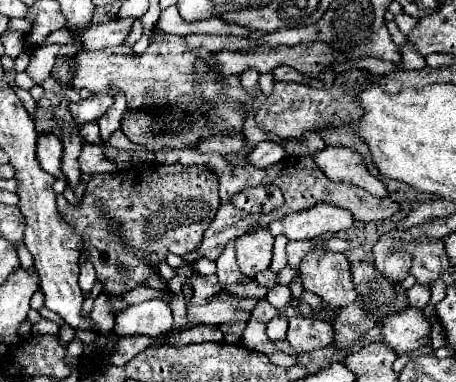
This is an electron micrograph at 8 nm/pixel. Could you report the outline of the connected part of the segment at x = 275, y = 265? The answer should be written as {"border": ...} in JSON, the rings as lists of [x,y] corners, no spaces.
{"border":[[[278,236],[276,242],[274,242],[274,258],[272,258],[272,264],[270,264],[270,268],[274,272],[280,272],[286,266],[286,262],[288,262],[286,244],[288,244],[288,238],[284,238],[284,236]]]}

